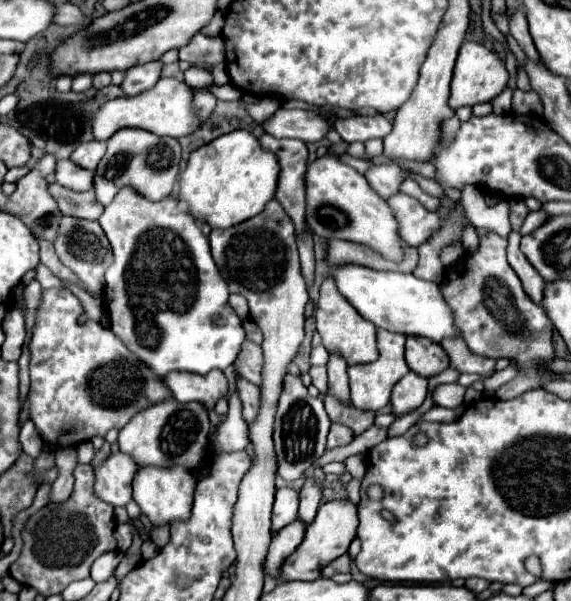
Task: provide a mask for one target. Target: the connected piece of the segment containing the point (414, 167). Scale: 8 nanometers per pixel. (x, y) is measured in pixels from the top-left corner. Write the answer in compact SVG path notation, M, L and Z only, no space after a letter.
M403 161L402 163L416 174L435 180L436 169L431 162L417 163L417 162Z

